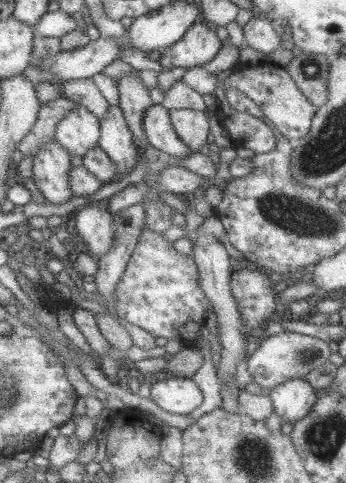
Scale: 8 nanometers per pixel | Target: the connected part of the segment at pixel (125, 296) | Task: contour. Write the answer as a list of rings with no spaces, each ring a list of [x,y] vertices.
[[[147,224],[119,283],[117,294],[116,312],[120,318],[140,326],[155,337],[175,340],[183,348],[193,348],[199,345],[199,332],[207,324],[207,312],[214,308],[200,285],[200,270],[193,254],[186,255],[177,252],[173,243],[165,238],[163,233],[155,232],[147,227]]]

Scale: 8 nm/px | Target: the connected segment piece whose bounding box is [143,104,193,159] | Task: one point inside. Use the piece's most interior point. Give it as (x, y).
(157, 122)

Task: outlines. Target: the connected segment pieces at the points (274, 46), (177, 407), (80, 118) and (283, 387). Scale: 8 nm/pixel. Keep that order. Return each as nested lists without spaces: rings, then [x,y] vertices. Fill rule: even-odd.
[[[267,19],[250,20],[244,27],[246,45],[257,52],[273,54],[281,46],[281,40],[284,40],[282,35],[275,32],[274,24]]]
[[[175,377],[150,385],[153,401],[167,413],[189,415],[203,404],[203,392],[191,378]]]
[[[80,102],[74,103],[76,109],[59,123],[55,137],[69,151],[69,155],[84,158],[87,153],[99,146],[102,119]]]
[[[305,377],[279,384],[270,391],[268,395],[275,405],[275,413],[281,418],[281,422],[291,424],[306,418],[314,410],[322,393]]]

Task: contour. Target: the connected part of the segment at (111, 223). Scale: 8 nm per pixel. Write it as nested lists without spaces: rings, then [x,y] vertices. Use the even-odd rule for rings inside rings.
[[[85,206],[74,212],[75,233],[85,242],[84,251],[99,260],[113,248],[117,225],[114,214],[106,208]]]

